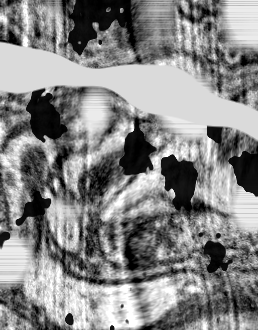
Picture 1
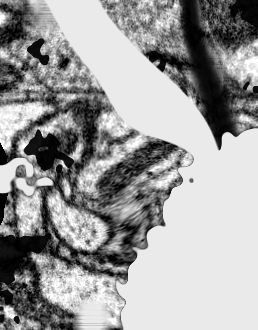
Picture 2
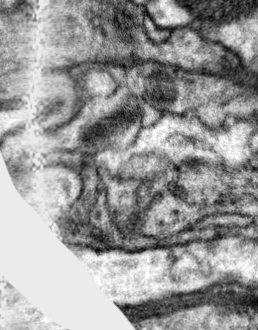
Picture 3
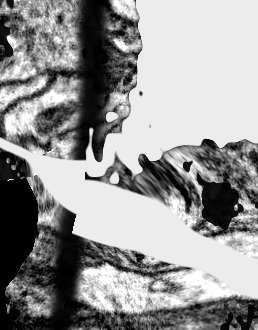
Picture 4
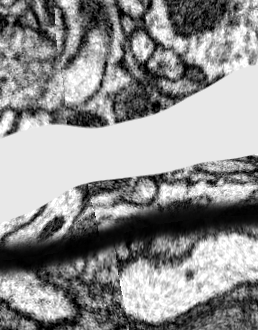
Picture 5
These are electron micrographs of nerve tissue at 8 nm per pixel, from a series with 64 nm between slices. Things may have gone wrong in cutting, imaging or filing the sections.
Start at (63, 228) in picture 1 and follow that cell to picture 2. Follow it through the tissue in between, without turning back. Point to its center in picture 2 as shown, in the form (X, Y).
(79, 231)

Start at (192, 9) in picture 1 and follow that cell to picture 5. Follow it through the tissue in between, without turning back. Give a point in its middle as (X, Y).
(142, 46)

